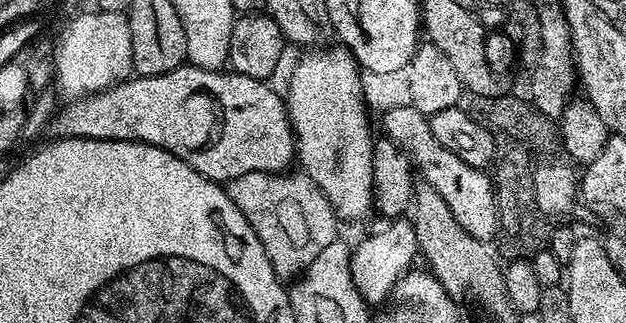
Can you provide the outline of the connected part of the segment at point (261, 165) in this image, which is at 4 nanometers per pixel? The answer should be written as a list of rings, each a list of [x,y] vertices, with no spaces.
[[[189,64],[177,66],[172,72],[164,72],[160,76],[131,76],[99,94],[87,94],[84,98],[67,101],[67,106],[49,119],[49,137],[54,140],[95,138],[147,142],[172,152],[196,168],[196,172],[219,184],[228,184],[248,172],[281,174],[291,169],[290,161],[293,163],[296,158],[294,133],[290,118],[286,115],[283,95],[279,91],[277,94],[270,85],[269,81],[261,78],[235,74],[225,69],[205,70]]]

